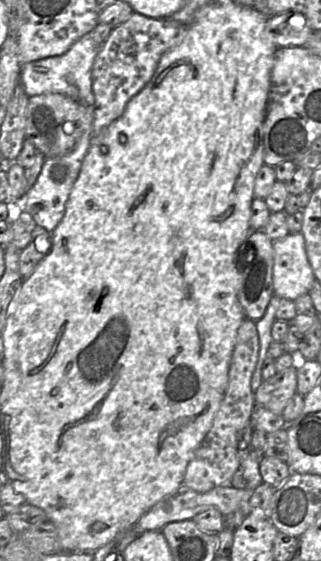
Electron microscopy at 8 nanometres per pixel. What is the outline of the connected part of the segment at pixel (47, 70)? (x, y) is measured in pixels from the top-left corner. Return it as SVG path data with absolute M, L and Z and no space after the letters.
M89 32L79 38L62 55L23 64L20 69L20 83L25 93L29 97L46 93L59 93L72 98L82 108L91 107L94 110L95 98L92 90L92 67L101 46L94 40L93 33Z

